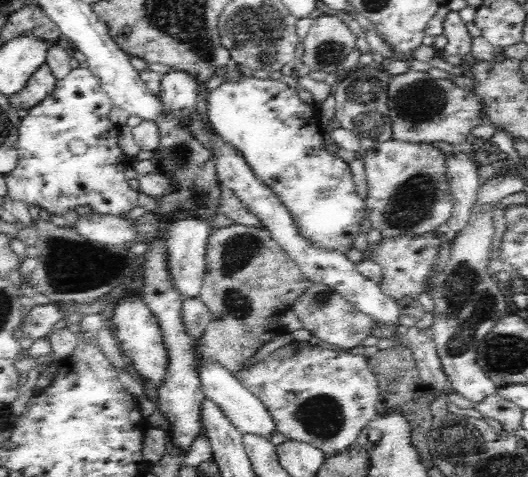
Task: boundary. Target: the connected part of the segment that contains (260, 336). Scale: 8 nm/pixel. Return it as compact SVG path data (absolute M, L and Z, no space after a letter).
M234 224L213 229L208 240L207 255L207 273L199 299L209 310L211 321L202 339L197 341L198 350L204 364L218 364L237 377L239 371L252 363L264 345L285 333L282 315L291 310L315 283L302 274L300 267L266 229Z

